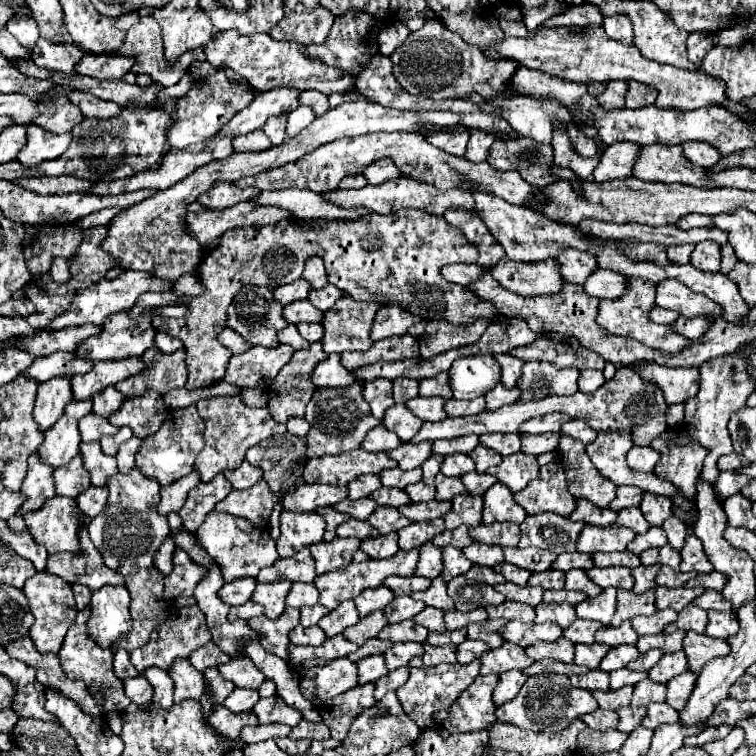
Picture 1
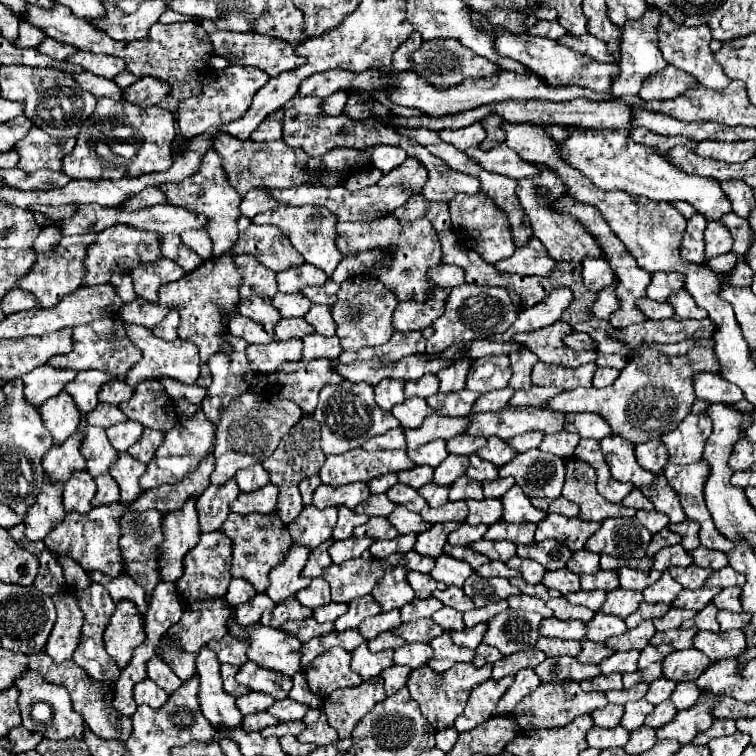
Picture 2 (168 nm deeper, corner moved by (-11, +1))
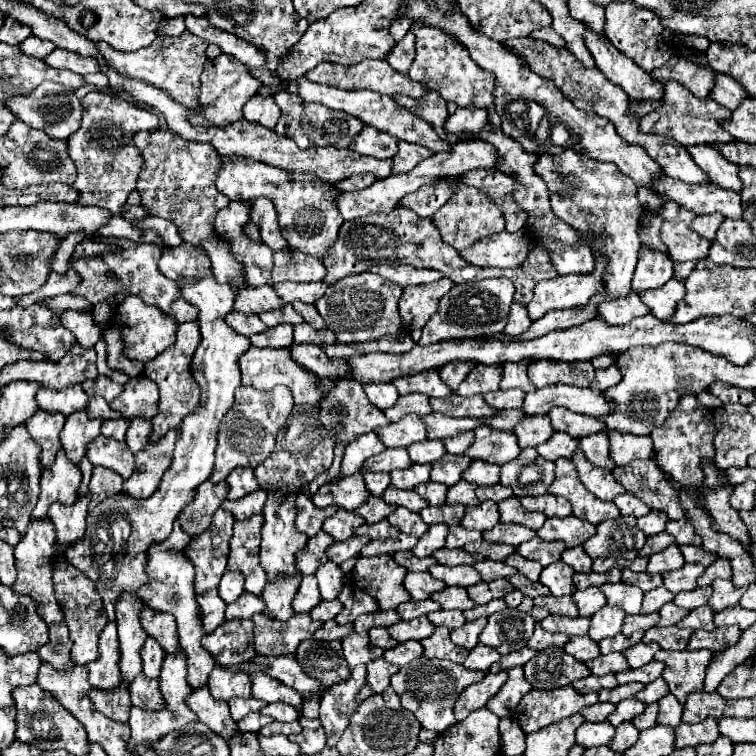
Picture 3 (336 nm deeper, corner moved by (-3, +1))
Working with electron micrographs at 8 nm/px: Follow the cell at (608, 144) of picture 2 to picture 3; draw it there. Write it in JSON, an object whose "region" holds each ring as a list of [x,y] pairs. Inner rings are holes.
{"region":[[[660,178],[656,188],[666,194],[670,200],[692,210],[694,214],[712,214],[720,212],[726,218],[742,218],[742,198],[734,190],[724,190],[716,184],[684,184],[674,178]]]}

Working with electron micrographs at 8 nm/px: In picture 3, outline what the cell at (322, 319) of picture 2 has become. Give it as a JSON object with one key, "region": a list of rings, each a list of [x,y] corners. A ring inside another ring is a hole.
{"region":[[[294,302],[292,304],[294,306],[294,310],[298,312],[298,314],[302,314],[302,318],[308,322],[308,324],[312,324],[316,330],[320,330],[320,328],[324,328],[324,320],[320,318],[320,314],[318,314],[318,310],[314,308],[314,304],[304,304],[304,302]]]}

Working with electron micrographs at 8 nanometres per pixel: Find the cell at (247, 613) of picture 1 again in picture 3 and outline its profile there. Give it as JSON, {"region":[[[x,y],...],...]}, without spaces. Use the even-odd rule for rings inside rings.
{"region":[[[244,592],[236,602],[228,604],[228,608],[226,608],[226,620],[252,618],[258,612],[264,612],[264,600],[260,596],[256,596],[256,594]]]}

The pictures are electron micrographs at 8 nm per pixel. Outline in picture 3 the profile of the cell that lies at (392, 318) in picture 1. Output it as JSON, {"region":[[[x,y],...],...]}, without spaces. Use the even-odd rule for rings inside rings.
{"region":[[[440,278],[432,284],[422,286],[408,286],[402,292],[400,298],[400,316],[404,320],[404,326],[410,330],[426,326],[430,316],[438,310],[440,298],[452,288],[454,284],[448,278]]]}

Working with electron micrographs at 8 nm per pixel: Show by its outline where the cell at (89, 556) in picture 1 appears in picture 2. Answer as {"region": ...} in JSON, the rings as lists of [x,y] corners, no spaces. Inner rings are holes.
{"region":[[[88,572],[88,576],[90,576],[92,582],[102,584],[102,586],[110,592],[110,596],[114,598],[114,602],[118,602],[118,600],[122,600],[122,598],[130,598],[130,600],[134,600],[134,604],[138,606],[140,614],[144,614],[144,612],[148,610],[148,608],[146,608],[146,600],[144,600],[144,596],[146,596],[144,588],[142,588],[140,584],[136,584],[130,576],[120,574],[118,578],[112,578],[112,576],[100,574],[100,572]]]}

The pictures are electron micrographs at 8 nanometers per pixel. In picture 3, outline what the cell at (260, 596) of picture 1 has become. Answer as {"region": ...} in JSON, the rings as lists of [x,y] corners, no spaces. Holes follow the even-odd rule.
{"region":[[[274,490],[268,492],[268,500],[264,506],[264,526],[262,526],[262,544],[260,544],[260,564],[266,570],[268,578],[276,578],[276,576],[290,576],[290,574],[298,574],[296,570],[296,558],[294,554],[298,550],[304,548],[308,536],[298,532],[294,526],[296,520],[296,494],[286,494],[286,496],[278,496]]]}

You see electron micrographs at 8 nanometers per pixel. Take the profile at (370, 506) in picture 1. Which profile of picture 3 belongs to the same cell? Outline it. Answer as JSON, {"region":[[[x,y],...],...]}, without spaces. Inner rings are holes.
{"region":[[[370,496],[368,502],[362,504],[362,506],[356,510],[356,514],[360,514],[368,524],[376,524],[376,522],[388,518],[388,514],[390,514],[392,510],[394,510],[394,506],[386,504],[382,498]]]}

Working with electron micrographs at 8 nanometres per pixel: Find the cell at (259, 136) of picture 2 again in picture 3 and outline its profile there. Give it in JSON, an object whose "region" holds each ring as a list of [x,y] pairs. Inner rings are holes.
{"region":[[[254,94],[244,104],[244,118],[260,122],[266,128],[274,128],[280,118],[280,108],[276,106],[274,98],[264,98],[264,94]]]}

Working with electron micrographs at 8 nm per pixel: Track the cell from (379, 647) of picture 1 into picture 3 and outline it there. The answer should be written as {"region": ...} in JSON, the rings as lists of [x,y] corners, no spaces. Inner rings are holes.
{"region":[[[372,628],[372,630],[370,630],[370,642],[372,642],[372,646],[382,648],[382,650],[390,650],[390,648],[394,648],[394,646],[398,644],[398,642],[388,634],[386,628]]]}

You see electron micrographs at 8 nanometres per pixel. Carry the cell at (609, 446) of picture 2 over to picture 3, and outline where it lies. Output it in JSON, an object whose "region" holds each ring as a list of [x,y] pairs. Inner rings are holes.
{"region":[[[604,432],[584,436],[578,442],[580,442],[580,450],[588,458],[588,462],[592,462],[594,466],[600,466],[600,468],[608,468],[608,470],[616,468],[616,464],[608,458],[608,446],[610,444],[608,444],[608,436]]]}

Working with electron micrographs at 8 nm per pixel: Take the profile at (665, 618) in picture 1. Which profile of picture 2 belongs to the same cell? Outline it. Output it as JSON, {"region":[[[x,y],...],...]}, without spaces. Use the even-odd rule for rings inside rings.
{"region":[[[670,608],[666,616],[662,616],[662,618],[654,618],[652,622],[654,622],[656,630],[670,630],[670,628],[678,628],[684,620],[690,620],[690,618],[694,618],[694,616],[696,616],[696,612],[692,612],[692,610]]]}

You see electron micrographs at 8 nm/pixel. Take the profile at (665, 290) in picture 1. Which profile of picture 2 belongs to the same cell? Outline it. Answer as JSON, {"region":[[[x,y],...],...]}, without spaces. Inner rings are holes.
{"region":[[[652,274],[646,296],[656,302],[666,302],[680,288],[684,288],[684,278],[680,278],[680,274]]]}

